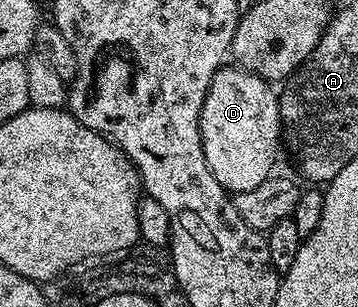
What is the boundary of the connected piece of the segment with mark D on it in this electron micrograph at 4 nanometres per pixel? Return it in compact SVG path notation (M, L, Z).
M237 64L223 65L212 76L212 84L204 96L204 104L198 121L204 160L208 160L208 168L212 168L212 176L220 180L226 191L239 194L256 188L256 184L264 184L266 178L271 177L274 157L280 150L280 135L282 134L282 117L278 111L278 94L271 83L260 76L242 69Z

